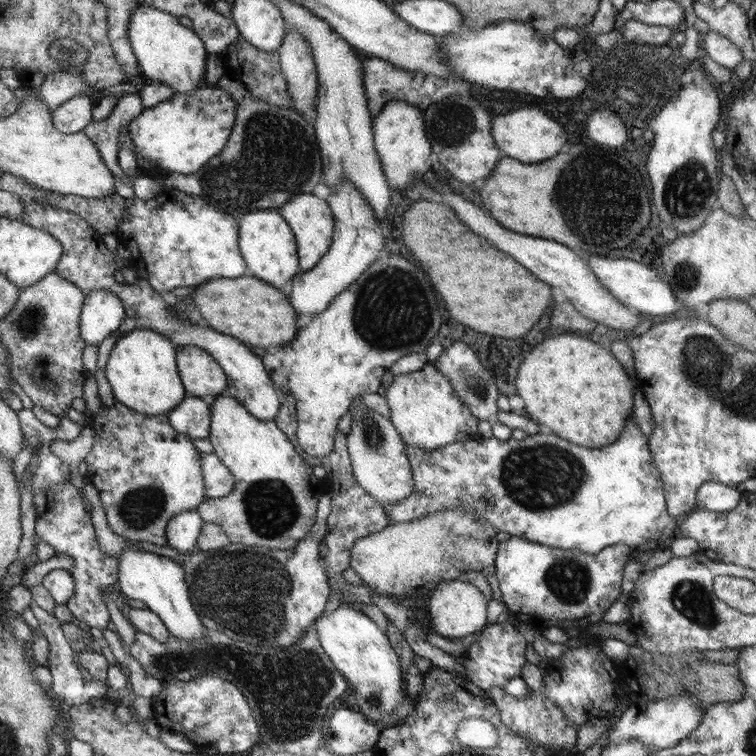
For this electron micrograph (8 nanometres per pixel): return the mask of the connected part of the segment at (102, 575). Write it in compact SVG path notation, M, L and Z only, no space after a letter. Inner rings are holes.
M31 408L21 409L18 417L27 443L35 448L35 454L25 469L32 474L30 486L32 486L32 500L36 506L35 534L41 542L49 544L56 555L63 552L74 559L74 566L69 573L75 579L75 594L65 605L82 625L99 629L111 627L102 591L118 581L119 558L107 556L100 549L91 516L84 509L80 491L70 481L70 467L52 454L49 447L54 440L71 441L78 438L80 426L68 417L67 410L59 416L60 423L55 428L42 423L32 413Z

